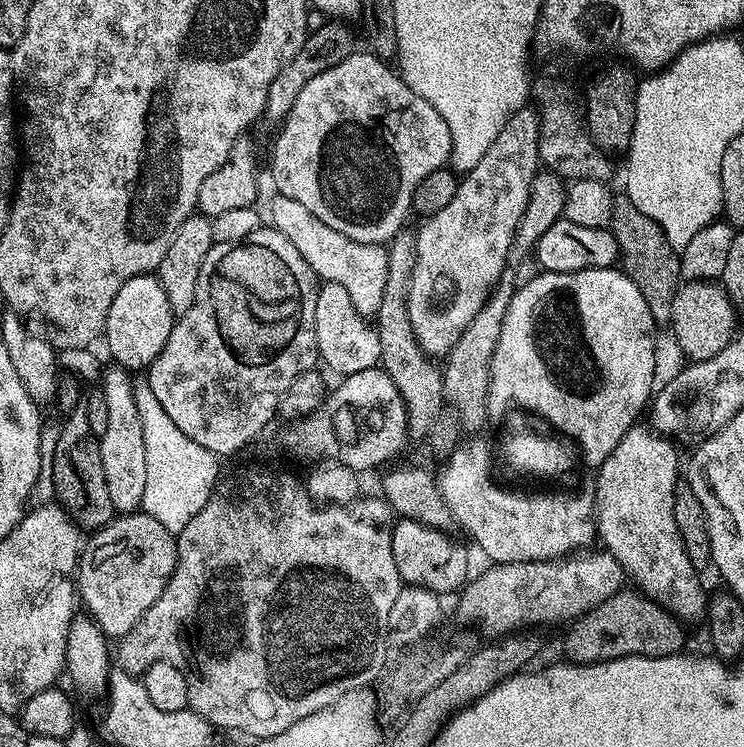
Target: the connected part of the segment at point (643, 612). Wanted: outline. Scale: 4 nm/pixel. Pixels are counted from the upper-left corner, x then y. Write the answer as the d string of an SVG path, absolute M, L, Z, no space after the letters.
M632 586L615 592L579 620L571 621L569 628L564 648L573 664L597 664L623 656L674 656L685 651L685 625L681 620Z

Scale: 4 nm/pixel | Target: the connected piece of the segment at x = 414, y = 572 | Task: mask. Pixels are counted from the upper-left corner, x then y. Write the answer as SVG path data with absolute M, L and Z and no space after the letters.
M400 518L393 523L392 545L394 546L394 566L398 566L398 574L404 584L422 586L437 594L443 594L443 592L453 592L453 594L456 594L463 589L470 579L468 552L454 537L448 535L452 534L438 528L424 526L422 522L414 520Z

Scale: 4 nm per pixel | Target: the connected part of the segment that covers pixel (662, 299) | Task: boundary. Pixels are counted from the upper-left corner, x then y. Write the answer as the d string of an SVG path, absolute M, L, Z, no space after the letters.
M627 194L616 196L610 231L618 242L622 270L634 282L634 286L642 290L642 298L646 298L646 306L650 306L652 320L658 326L671 325L674 294L682 283L677 249L666 242L664 231L656 225L654 218L646 218L646 214L642 214L642 210L630 202Z

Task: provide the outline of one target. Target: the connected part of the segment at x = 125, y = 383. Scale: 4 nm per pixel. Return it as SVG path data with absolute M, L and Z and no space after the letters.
M119 366L103 369L104 384L104 432L99 433L102 450L102 470L106 474L106 490L110 494L110 502L117 513L135 512L142 505L142 494L146 494L146 441L142 439L142 418L138 418L138 402L134 380L131 380L129 369Z

